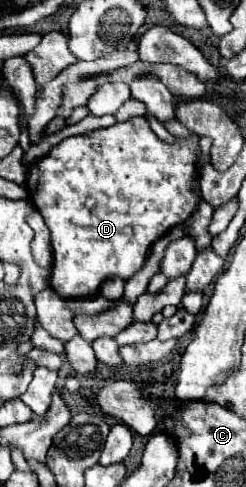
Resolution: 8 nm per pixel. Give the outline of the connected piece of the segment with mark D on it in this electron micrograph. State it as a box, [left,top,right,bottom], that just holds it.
[26,117,200,299]

